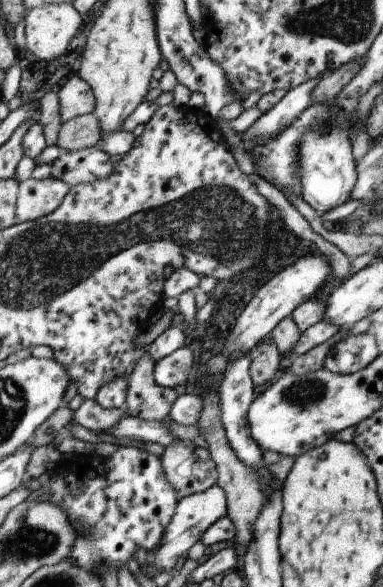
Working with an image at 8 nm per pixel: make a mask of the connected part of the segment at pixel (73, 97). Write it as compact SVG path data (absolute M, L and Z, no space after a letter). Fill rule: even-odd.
M79 75L73 76L57 89L61 125L71 119L91 114L96 107L96 96L91 85Z

